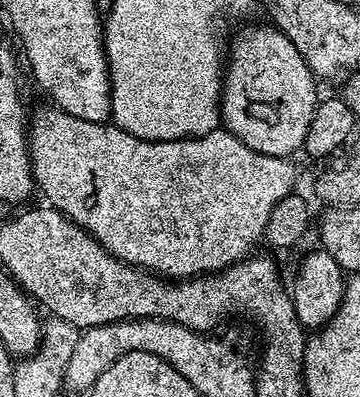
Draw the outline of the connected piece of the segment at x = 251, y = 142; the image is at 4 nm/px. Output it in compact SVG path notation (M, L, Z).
M254 24L251 28L242 28L228 44L228 59L224 64L222 78L222 103L220 120L226 131L230 132L244 146L269 156L293 157L293 152L303 147L308 134L308 122L312 122L314 107L318 104L320 93L314 72L300 58L300 50L279 28L266 24Z

